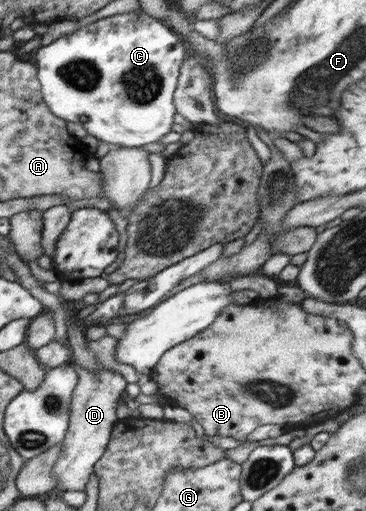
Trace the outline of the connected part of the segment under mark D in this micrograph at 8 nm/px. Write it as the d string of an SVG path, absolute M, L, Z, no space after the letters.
M75 360L72 364L80 373L76 391L73 391L71 403L70 427L66 439L62 443L61 458L53 468L53 477L57 479L55 493L65 491L86 491L91 475L96 471L96 463L104 457L110 445L116 424L121 420L117 413L117 406L123 399L127 389L127 381L123 375L103 369L101 372L89 372L79 366Z

